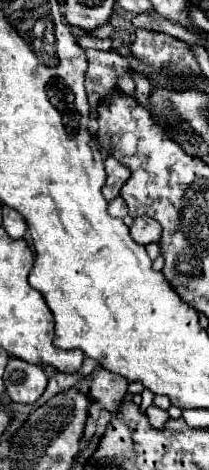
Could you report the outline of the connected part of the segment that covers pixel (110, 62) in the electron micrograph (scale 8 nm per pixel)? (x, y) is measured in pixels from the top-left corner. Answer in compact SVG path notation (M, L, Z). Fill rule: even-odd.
M85 50L87 54L87 74L85 74L85 88L91 104L91 116L97 116L99 100L111 92L117 92L117 76L125 76L127 72L127 58L115 52L101 52L101 50Z

